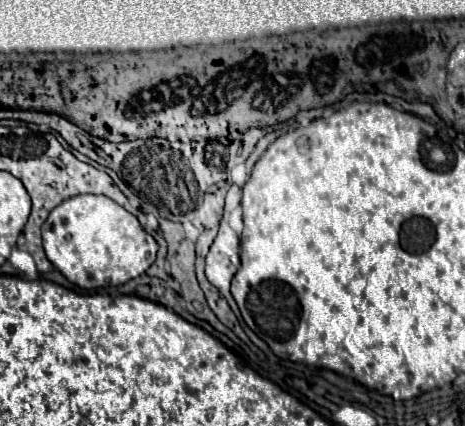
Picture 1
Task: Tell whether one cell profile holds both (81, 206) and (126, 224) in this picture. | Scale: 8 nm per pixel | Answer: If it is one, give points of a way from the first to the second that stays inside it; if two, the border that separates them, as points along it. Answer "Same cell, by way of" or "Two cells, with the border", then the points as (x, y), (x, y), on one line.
Same cell, by way of (102, 216)

